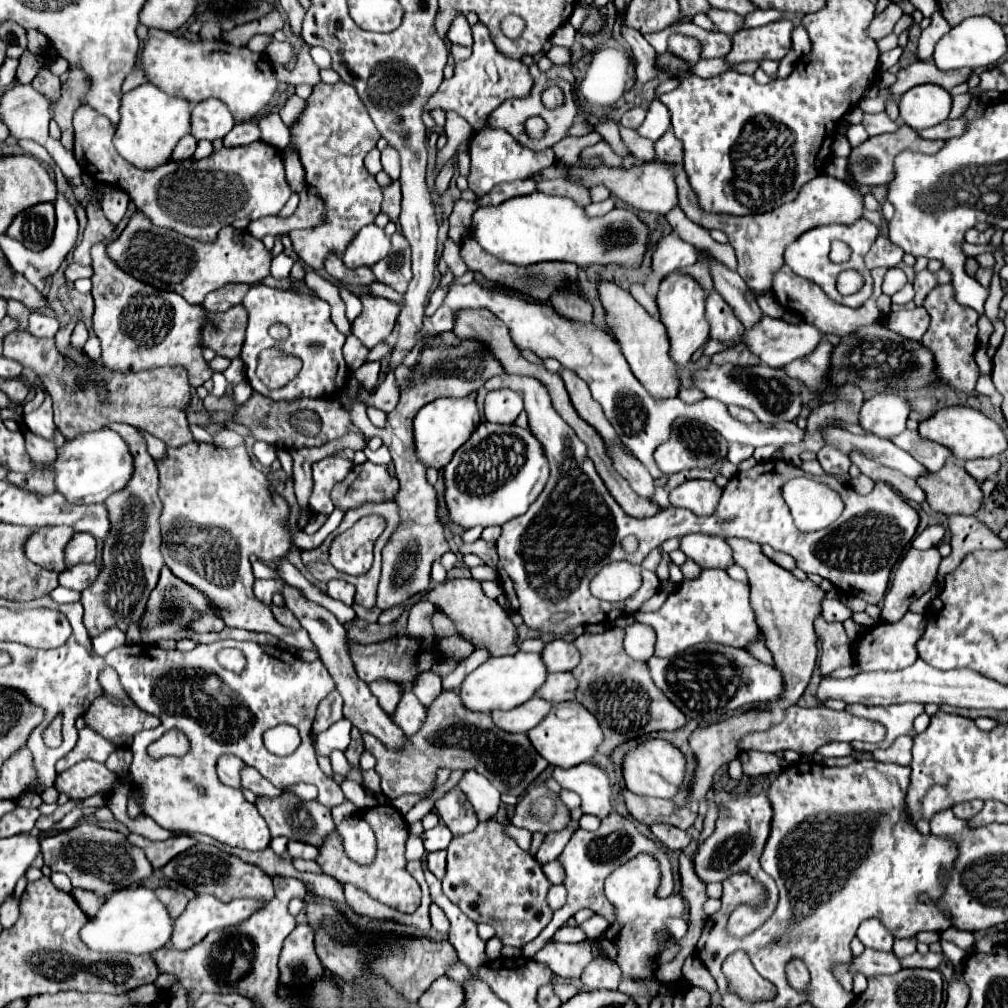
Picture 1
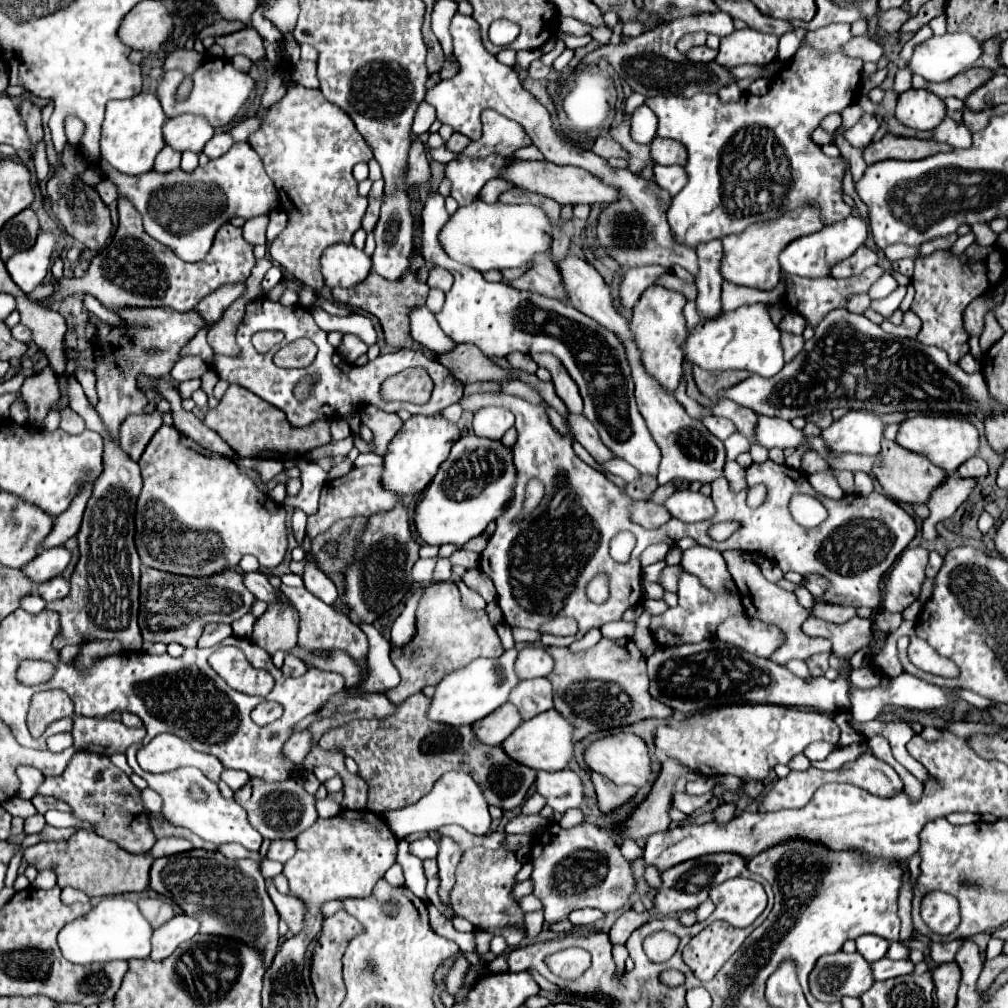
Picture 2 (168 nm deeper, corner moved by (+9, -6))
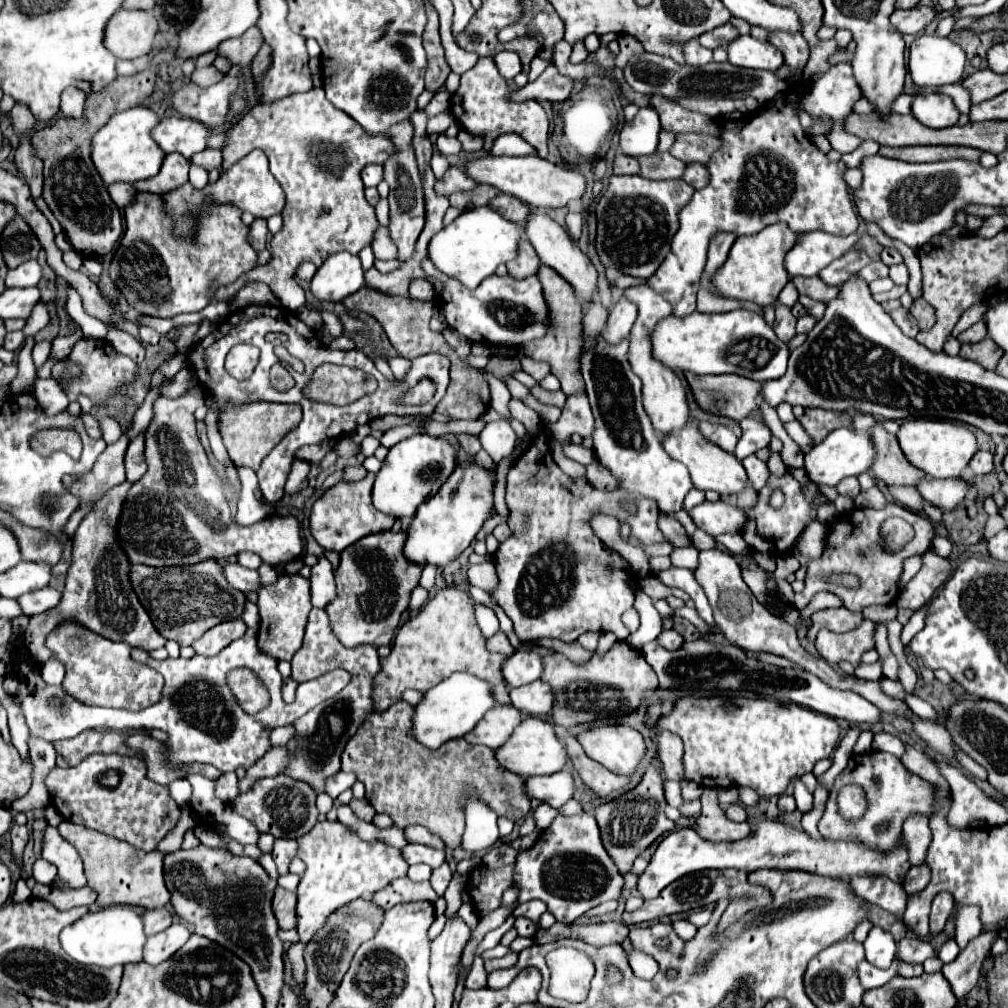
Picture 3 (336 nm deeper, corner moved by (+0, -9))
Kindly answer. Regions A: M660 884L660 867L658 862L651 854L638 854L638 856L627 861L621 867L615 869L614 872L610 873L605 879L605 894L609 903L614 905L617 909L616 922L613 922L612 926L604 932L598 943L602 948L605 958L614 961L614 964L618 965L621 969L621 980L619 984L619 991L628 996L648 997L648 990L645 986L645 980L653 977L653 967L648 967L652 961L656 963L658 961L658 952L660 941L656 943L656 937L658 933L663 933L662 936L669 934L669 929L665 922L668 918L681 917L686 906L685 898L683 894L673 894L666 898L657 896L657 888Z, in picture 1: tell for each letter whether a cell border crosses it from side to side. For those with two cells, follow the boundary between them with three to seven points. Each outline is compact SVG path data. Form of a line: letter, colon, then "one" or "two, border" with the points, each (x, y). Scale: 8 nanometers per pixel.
A: one

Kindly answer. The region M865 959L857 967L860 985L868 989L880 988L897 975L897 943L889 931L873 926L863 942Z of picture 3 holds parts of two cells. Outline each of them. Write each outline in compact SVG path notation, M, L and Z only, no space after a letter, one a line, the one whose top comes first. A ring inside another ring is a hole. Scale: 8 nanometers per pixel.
M873 926L863 942L865 960L875 968L888 969L895 961L897 943L889 931Z
M864 959L860 961L857 967L857 978L865 990L880 988L896 975L897 961L893 961L893 964L888 969L880 969L875 968Z

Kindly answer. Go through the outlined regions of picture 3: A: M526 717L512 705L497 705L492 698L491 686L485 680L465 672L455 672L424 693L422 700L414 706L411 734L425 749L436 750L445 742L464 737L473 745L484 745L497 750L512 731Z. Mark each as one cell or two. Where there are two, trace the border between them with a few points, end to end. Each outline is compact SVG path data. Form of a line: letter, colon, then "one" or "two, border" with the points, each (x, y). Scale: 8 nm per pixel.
A: two, border (496, 705), (478, 721), (463, 736)

